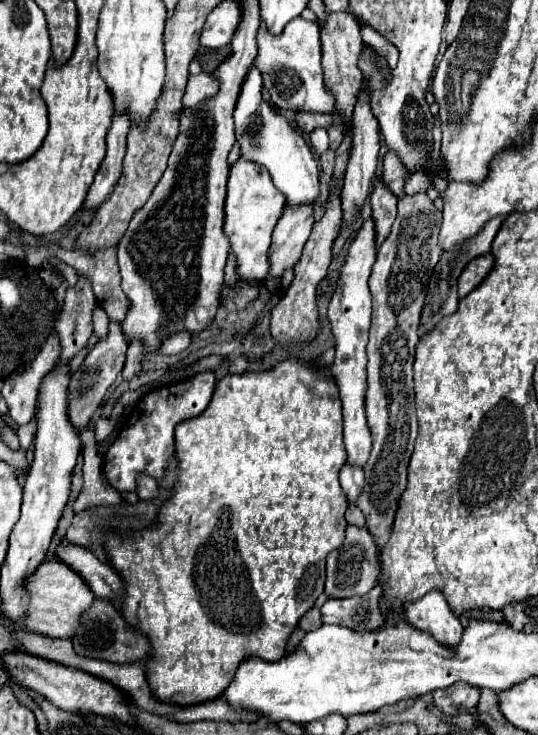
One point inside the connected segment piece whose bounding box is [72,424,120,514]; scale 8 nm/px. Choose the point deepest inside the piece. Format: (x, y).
(95, 492)

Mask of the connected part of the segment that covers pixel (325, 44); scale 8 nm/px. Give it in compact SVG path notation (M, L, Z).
M334 12L334 14L326 14L326 26L320 30L320 38L322 38L322 66L324 66L324 78L326 78L326 86L330 86L330 90L334 90L334 102L338 102L338 106L334 106L334 114L340 116L342 124L350 122L350 114L354 110L354 98L358 98L358 90L362 88L362 72L358 70L358 54L362 50L362 34L360 34L360 26L354 18L350 18L348 12Z

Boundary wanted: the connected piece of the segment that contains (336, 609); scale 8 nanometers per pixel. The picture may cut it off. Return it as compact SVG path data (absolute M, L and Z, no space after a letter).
M382 584L376 586L362 596L346 598L346 600L328 600L322 606L322 622L324 624L340 624L350 626L352 630L376 630L384 624L386 614L382 610Z

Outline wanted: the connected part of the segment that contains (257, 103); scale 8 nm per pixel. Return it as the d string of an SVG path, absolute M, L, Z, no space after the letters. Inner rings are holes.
M252 68L242 84L242 92L234 110L234 122L236 142L242 148L242 156L252 158L272 174L274 186L284 192L286 202L298 206L318 200L318 164L312 156L312 150L304 142L304 136L294 126L290 126L284 116L270 108L266 100L262 100L262 74L258 68Z

